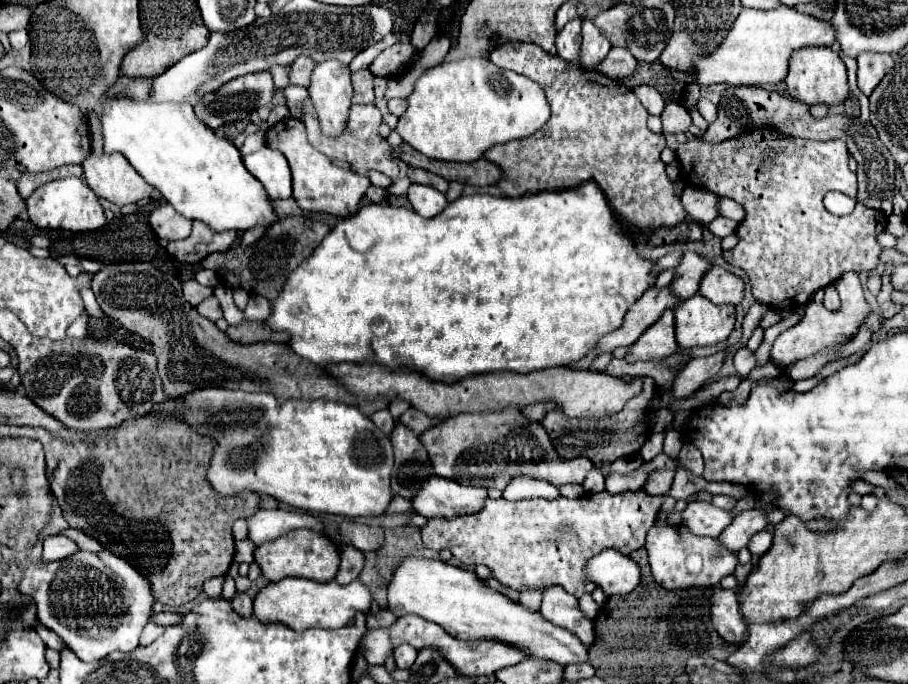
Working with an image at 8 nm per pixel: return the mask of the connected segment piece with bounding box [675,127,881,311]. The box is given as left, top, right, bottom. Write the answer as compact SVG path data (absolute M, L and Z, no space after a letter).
M755 127L753 131L749 133L741 133L737 137L731 137L731 139L725 139L721 143L711 143L711 141L705 141L701 137L693 137L693 139L687 139L685 143L681 143L677 147L677 161L679 161L679 167L681 167L681 173L679 173L679 179L687 185L687 187L701 187L701 189L709 189L711 193L715 195L723 195L723 197L731 197L735 199L739 205L743 205L745 209L745 219L739 223L737 227L737 245L725 255L725 261L735 265L735 267L741 267L747 275L749 275L749 281L751 281L751 291L753 291L753 297L761 303L767 303L771 309L775 311L783 311L783 309L797 309L801 305L805 305L811 295L817 291L817 289L823 289L831 283L835 283L843 273L847 271L855 271L855 273L861 273L861 271L871 271L877 267L879 263L879 253L881 253L881 245L877 243L877 211L875 209L869 209L865 207L863 203L857 203L855 205L855 211L847 217L835 217L831 213L825 211L823 207L823 197L825 193L829 191L841 191L849 197L857 197L857 177L855 173L849 169L847 161L849 161L849 151L845 147L843 141L805 141L805 139L799 139L799 137L791 137L791 135L783 135L779 131L775 131L773 127Z

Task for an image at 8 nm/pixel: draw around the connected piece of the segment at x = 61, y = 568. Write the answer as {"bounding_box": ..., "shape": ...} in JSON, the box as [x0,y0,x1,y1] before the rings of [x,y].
{"bounding_box":[19,551,155,661],"shape":[[[77,551],[61,561],[29,563],[23,569],[19,581],[19,593],[31,595],[35,599],[39,611],[39,623],[57,633],[81,661],[97,661],[113,651],[129,653],[137,649],[141,629],[147,625],[155,601],[147,579],[143,579],[143,575],[139,575],[127,561],[111,555],[109,551],[101,553]]]}

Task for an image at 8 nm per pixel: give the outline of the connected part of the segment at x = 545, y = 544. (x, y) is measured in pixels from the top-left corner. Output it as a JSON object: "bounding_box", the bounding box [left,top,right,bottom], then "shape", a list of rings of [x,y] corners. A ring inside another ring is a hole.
{"bounding_box":[423,491,663,597],"shape":[[[607,491],[601,493],[587,493],[579,499],[567,499],[559,497],[555,501],[547,499],[523,499],[509,503],[505,499],[493,501],[487,499],[487,507],[479,511],[479,515],[467,515],[467,519],[429,519],[423,527],[423,543],[425,547],[433,551],[449,549],[461,563],[465,565],[487,565],[491,569],[491,575],[499,579],[505,587],[511,587],[515,591],[527,591],[527,589],[541,589],[547,585],[561,585],[569,595],[581,597],[585,593],[591,593],[595,585],[585,577],[585,561],[601,553],[605,549],[617,549],[623,555],[633,553],[635,549],[643,547],[645,535],[657,519],[657,511],[663,497],[651,497],[645,491],[627,491],[619,495],[611,495]]]}

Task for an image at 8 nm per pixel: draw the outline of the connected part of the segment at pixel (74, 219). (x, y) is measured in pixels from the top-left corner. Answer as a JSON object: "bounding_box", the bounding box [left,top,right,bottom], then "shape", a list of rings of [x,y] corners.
{"bounding_box":[27,177,105,231],"shape":[[[81,177],[57,179],[35,189],[27,199],[27,213],[33,225],[41,229],[67,229],[67,231],[95,231],[105,225],[103,207],[97,195],[87,187]]]}

